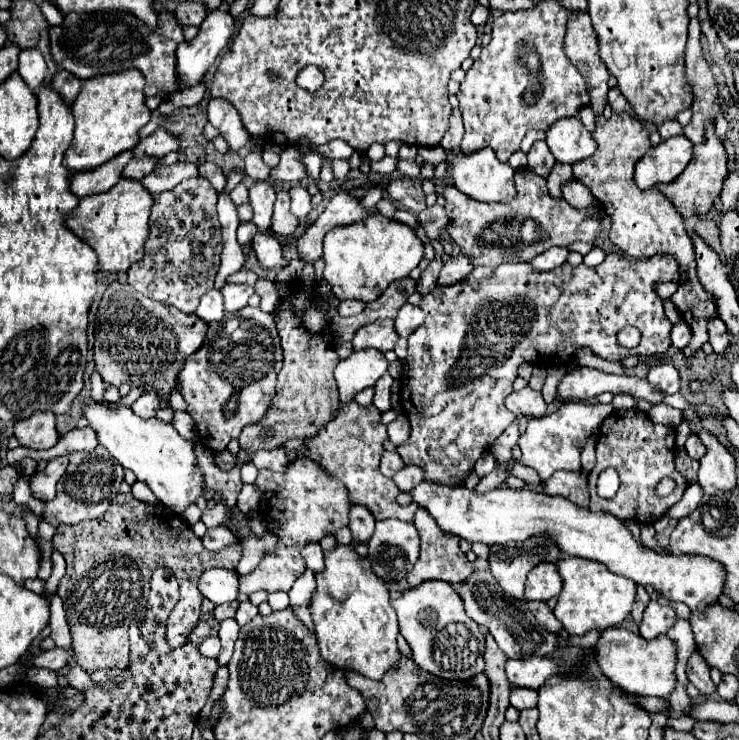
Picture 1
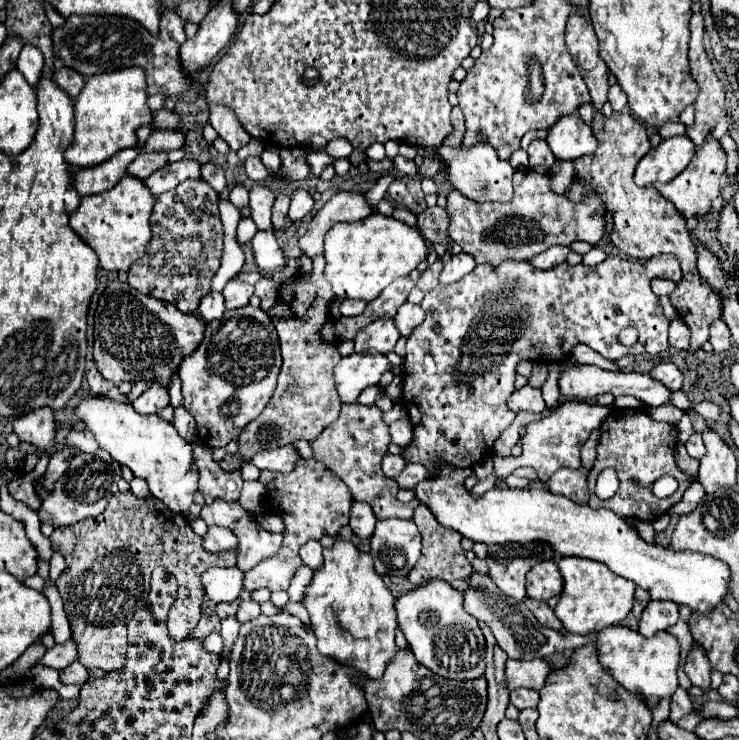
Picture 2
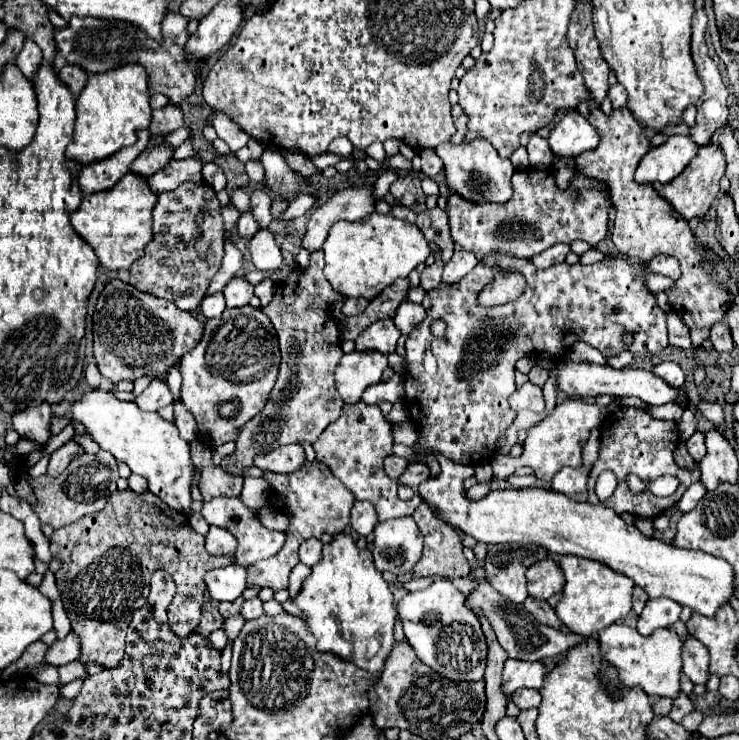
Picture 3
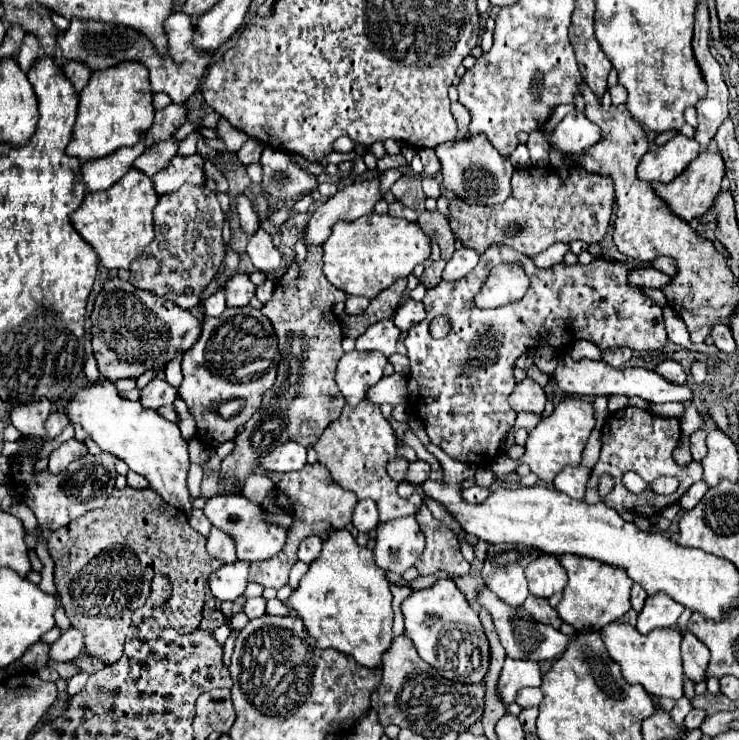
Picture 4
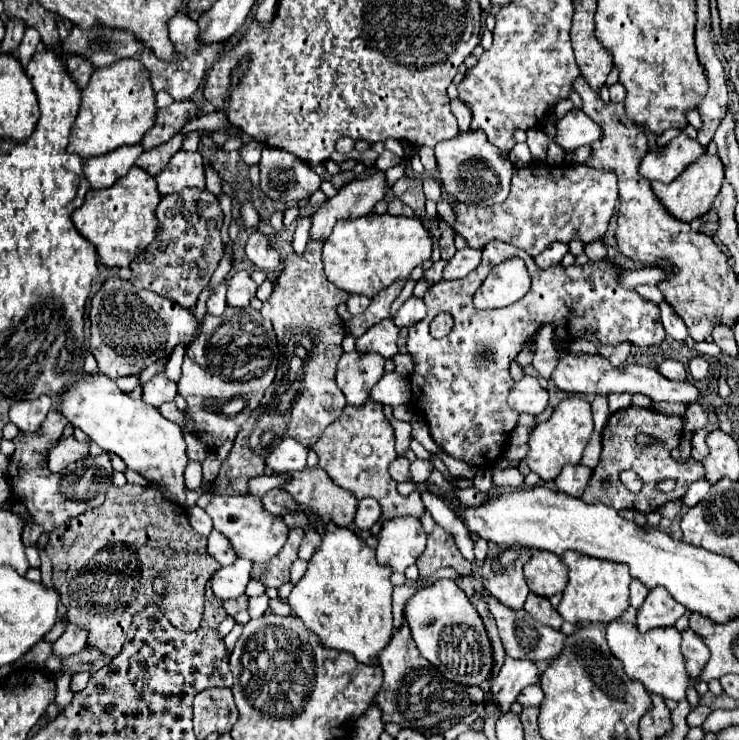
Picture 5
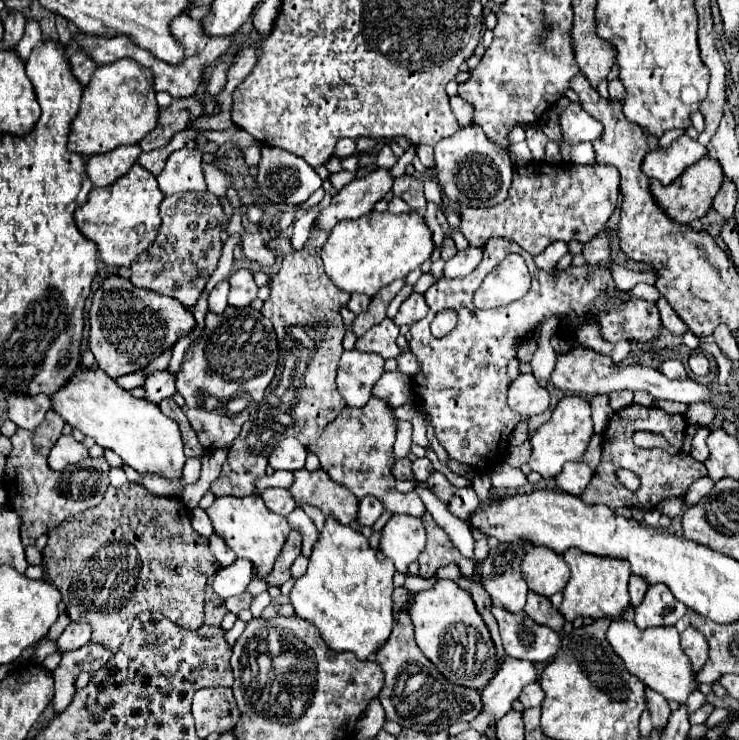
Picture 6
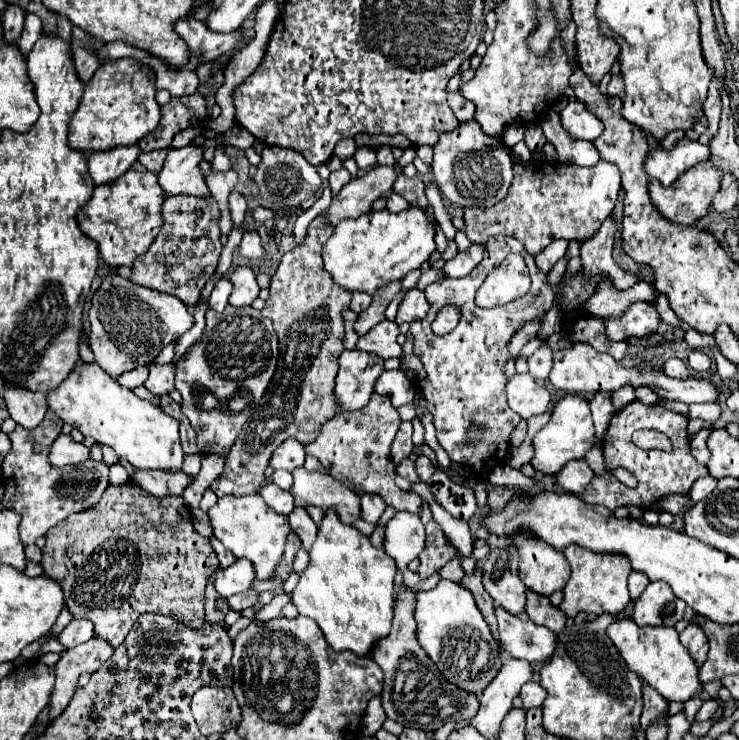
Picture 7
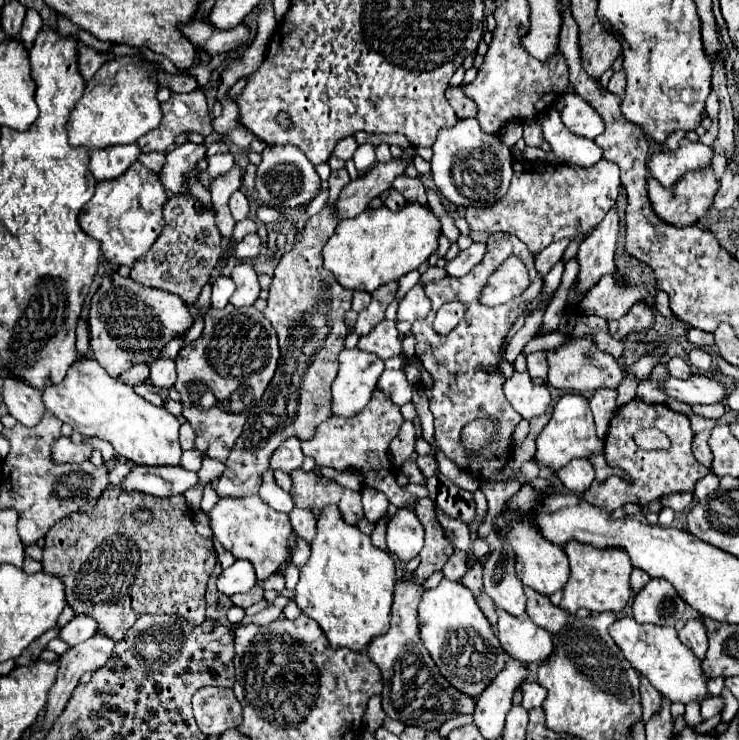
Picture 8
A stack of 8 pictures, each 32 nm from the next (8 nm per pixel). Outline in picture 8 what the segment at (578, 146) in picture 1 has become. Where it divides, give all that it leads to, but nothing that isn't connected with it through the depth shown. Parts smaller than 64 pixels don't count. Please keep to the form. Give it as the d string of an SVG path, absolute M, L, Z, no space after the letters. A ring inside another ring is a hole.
M566 92L564 102L566 106L562 110L562 122L572 132L576 132L578 136L588 136L588 138L596 138L598 134L604 132L606 124L602 116L576 92Z

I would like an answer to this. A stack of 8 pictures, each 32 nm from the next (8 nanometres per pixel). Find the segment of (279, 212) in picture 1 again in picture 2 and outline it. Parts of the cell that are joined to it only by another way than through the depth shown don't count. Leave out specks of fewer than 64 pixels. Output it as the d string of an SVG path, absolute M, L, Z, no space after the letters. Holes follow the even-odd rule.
M284 192L278 193L272 207L272 224L274 226L288 228L292 224L292 220L286 218L288 206L290 206L290 196L286 196Z

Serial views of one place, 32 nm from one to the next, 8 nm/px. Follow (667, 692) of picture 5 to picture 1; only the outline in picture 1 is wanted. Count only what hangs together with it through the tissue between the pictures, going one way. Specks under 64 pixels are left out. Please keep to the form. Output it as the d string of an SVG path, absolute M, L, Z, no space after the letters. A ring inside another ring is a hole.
M606 628L598 638L594 654L602 672L630 694L666 698L672 694L676 686L674 666L678 650L676 644L672 644L672 640L666 634L646 640L640 634L634 634L626 628Z

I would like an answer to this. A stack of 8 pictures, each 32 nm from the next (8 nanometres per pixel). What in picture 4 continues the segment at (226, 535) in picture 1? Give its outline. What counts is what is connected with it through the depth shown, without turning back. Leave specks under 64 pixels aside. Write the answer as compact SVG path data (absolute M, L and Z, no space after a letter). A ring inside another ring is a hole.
M212 528L208 534L208 554L216 560L220 560L222 564L232 564L236 560L236 550L232 540L228 540L228 536L224 536L224 532L220 532L218 528Z

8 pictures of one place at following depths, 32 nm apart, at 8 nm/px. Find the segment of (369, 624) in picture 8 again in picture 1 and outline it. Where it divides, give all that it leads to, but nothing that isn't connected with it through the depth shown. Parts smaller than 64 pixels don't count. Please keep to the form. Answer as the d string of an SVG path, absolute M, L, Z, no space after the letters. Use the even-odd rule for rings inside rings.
M336 544L334 550L324 552L326 568L316 574L316 590L312 592L310 600L310 614L316 626L316 638L320 654L326 662L334 664L336 668L346 668L360 672L372 680L382 680L388 668L396 664L400 658L400 650L396 646L396 634L398 634L398 620L396 612L392 608L390 592L382 578L378 578L372 572L372 560L368 556L356 554L354 546L350 544Z

